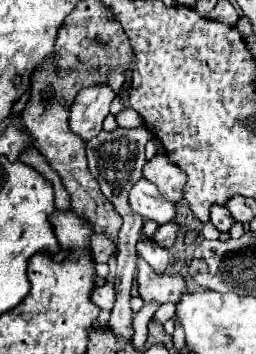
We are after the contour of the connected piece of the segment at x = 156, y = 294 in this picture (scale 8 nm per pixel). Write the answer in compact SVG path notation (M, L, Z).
M138 259L136 281L138 281L138 293L144 303L152 303L152 301L176 303L176 301L180 301L180 295L186 293L182 275L166 275L164 273L164 277L156 277L152 273L152 267L144 259Z

